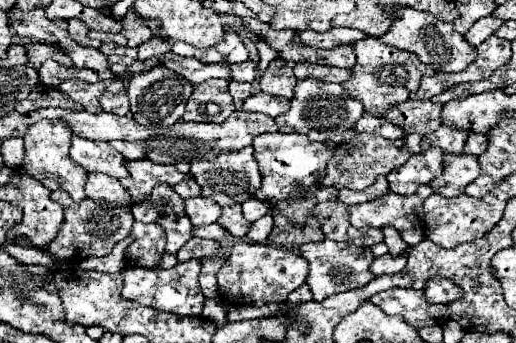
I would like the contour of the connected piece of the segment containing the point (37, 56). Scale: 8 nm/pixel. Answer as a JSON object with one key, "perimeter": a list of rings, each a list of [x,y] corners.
{"perimeter":[[[31,42],[31,44],[26,45],[26,53],[27,58],[29,58],[29,62],[35,66],[35,68],[39,68],[45,60],[55,60],[55,62],[59,62],[61,66],[69,66],[71,62],[69,62],[69,58],[61,52],[61,50],[57,50],[57,46],[49,46],[49,44],[39,44],[39,42]]]}

